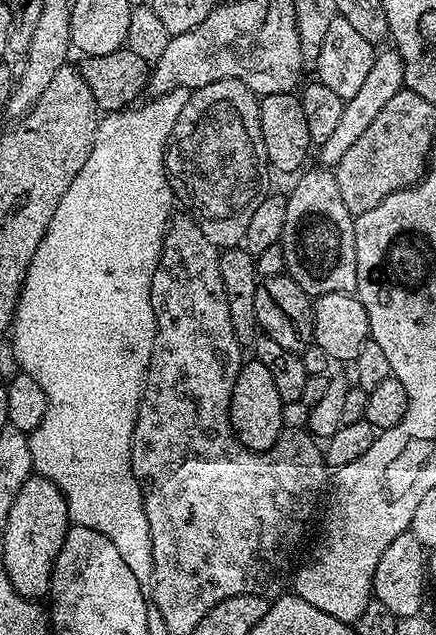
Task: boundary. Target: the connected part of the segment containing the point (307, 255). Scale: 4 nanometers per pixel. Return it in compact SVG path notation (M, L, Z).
M315 166L312 172L306 172L298 177L295 189L287 196L281 241L287 263L286 275L294 278L297 286L312 298L334 292L354 293L357 286L355 216L345 202L341 202L334 171Z

